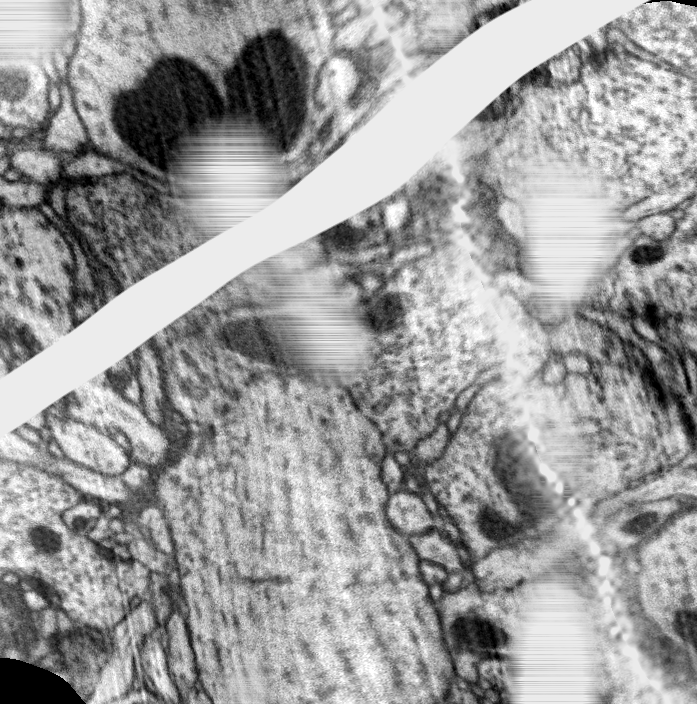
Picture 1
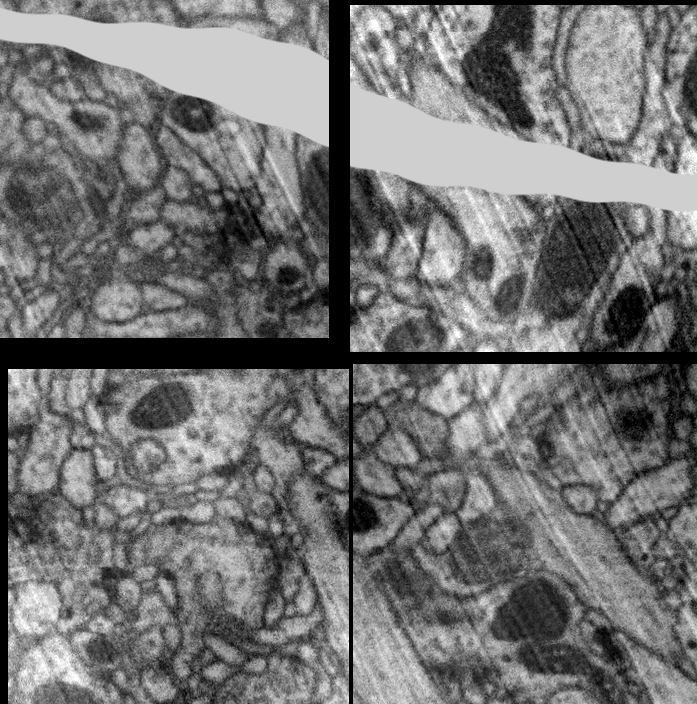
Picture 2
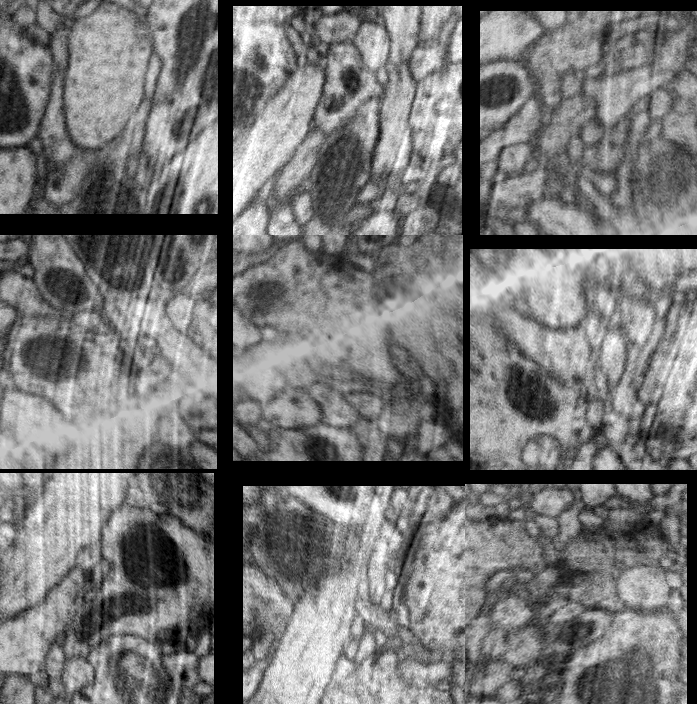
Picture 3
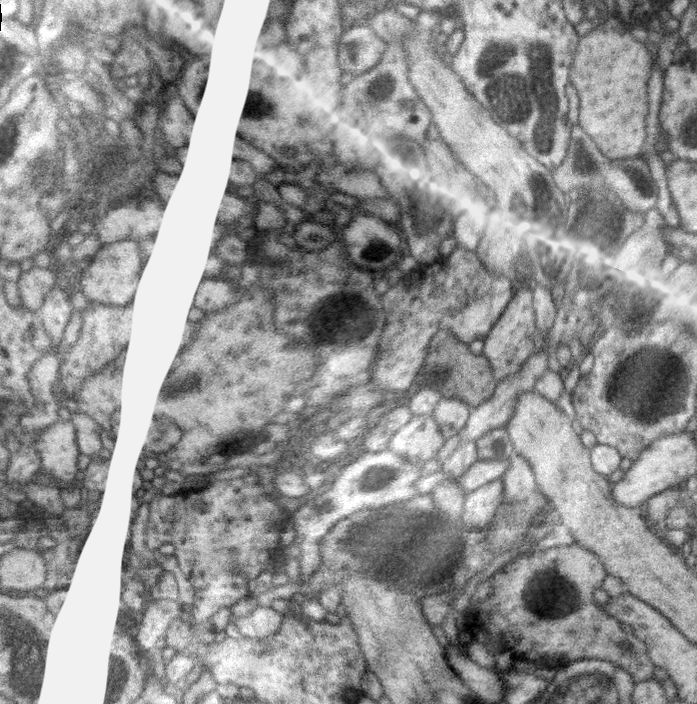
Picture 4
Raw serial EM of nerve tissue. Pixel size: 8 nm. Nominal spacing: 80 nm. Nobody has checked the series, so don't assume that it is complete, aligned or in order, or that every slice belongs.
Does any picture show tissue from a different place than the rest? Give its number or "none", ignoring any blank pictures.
1

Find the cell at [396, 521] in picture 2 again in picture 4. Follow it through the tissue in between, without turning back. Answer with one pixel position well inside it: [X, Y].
[371, 481]

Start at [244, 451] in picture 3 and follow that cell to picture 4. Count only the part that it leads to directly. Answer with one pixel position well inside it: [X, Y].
[482, 473]

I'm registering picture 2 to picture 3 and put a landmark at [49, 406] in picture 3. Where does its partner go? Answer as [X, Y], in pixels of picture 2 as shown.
[633, 482]

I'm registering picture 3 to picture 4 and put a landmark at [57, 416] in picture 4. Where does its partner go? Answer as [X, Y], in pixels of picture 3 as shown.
[613, 446]

